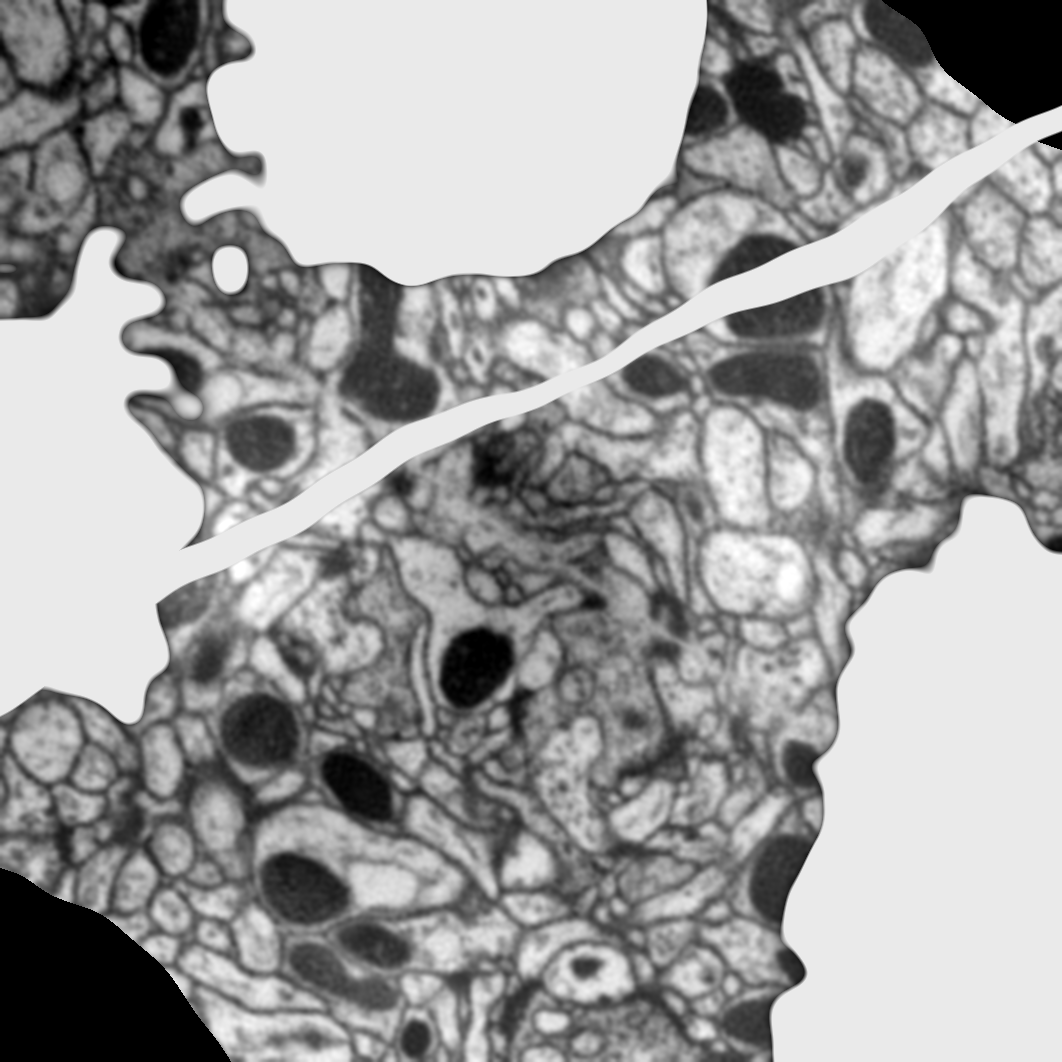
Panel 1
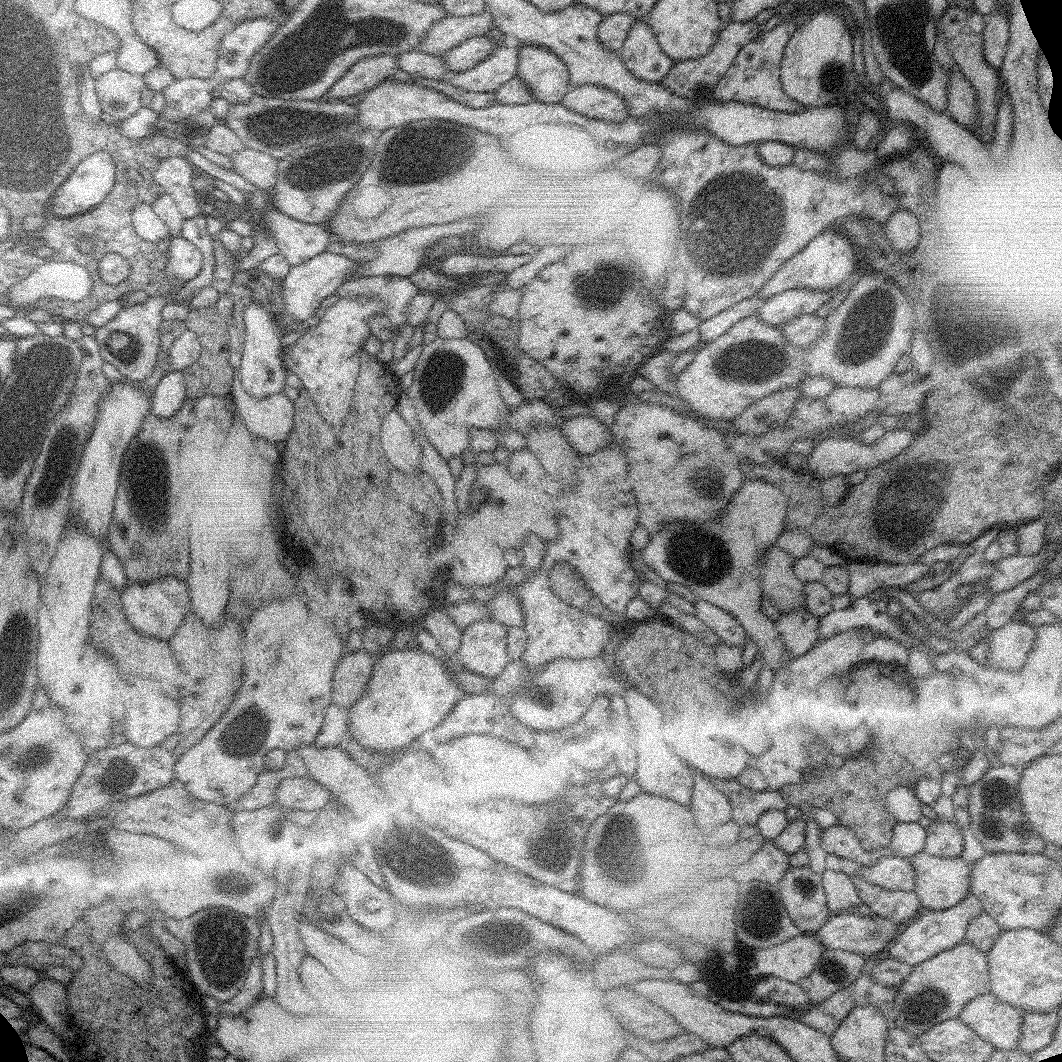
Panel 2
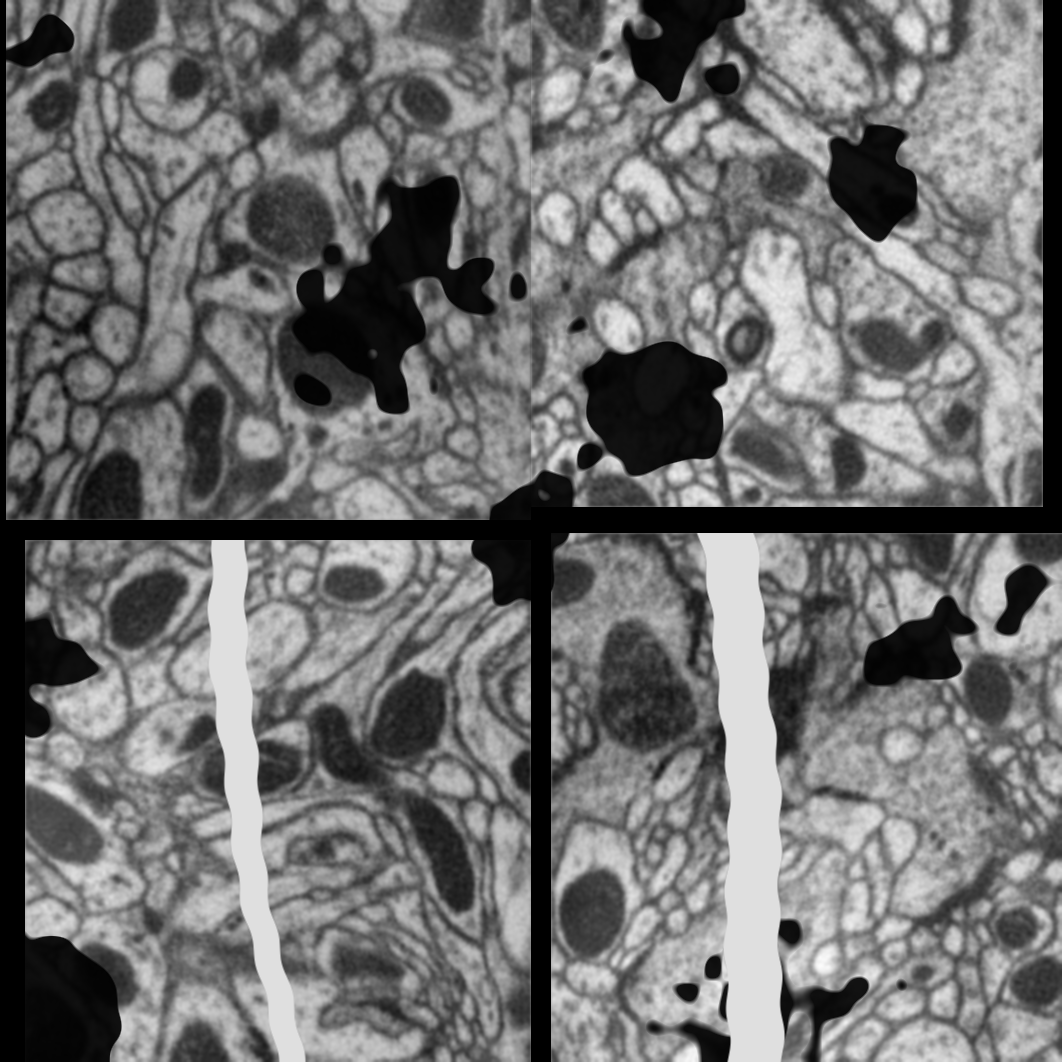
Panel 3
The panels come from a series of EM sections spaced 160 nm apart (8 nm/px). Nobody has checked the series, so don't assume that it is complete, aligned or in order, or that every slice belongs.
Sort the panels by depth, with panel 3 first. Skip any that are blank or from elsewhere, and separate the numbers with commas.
3, 2, 1

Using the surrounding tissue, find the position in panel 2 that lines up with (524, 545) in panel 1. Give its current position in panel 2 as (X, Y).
(507, 517)

